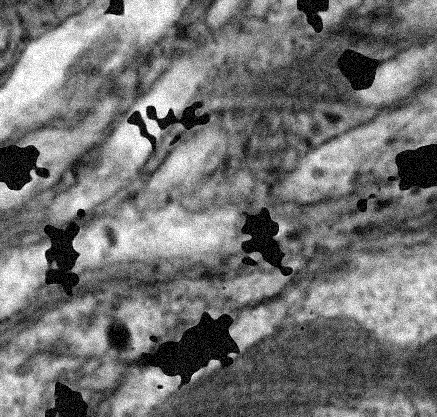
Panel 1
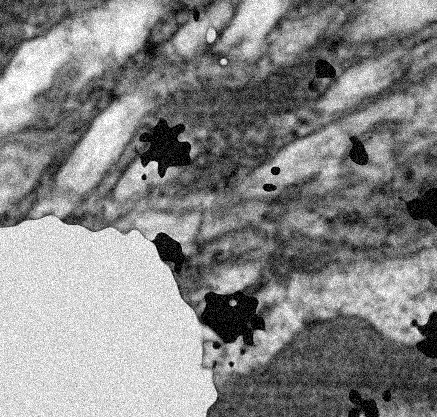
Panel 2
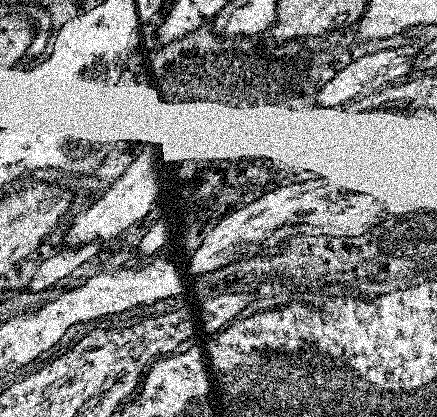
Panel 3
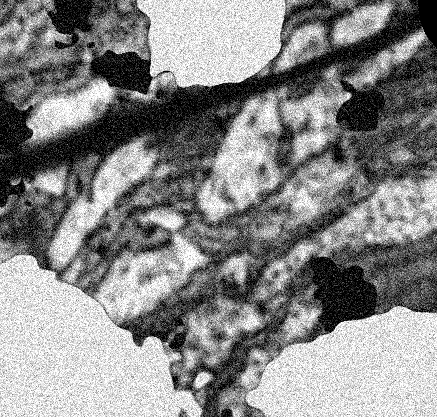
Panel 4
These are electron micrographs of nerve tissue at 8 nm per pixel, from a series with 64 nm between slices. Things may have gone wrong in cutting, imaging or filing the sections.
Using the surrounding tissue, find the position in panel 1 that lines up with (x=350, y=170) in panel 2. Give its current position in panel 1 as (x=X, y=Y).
(x=362, y=186)

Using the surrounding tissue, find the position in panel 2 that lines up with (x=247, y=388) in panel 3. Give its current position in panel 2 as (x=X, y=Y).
(x=300, y=364)

